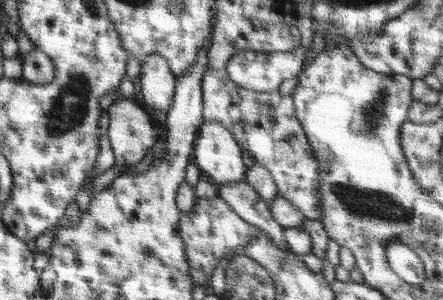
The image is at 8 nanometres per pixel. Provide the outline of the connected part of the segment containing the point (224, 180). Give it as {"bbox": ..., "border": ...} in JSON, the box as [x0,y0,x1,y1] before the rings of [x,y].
{"bbox":[192,120,246,187],"border":[[[203,120],[192,152],[195,165],[212,178],[216,187],[235,183],[246,175],[241,147],[220,123]]]}

